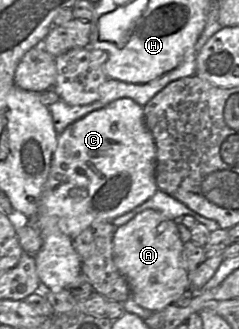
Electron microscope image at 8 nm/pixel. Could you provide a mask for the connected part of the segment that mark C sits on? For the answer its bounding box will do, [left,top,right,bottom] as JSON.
[30,98,158,239]

